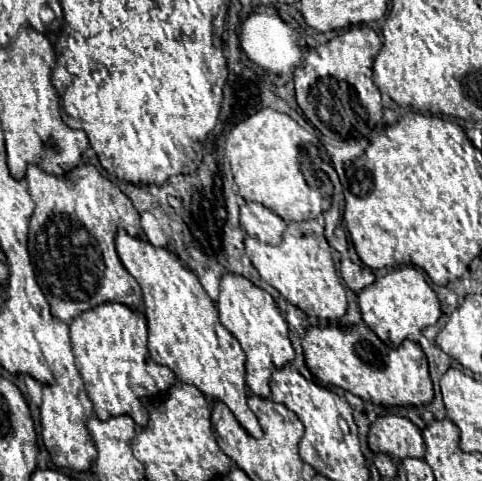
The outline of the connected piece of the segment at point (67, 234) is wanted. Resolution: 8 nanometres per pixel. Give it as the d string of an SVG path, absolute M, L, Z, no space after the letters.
M30 164L26 180L28 192L36 202L30 218L28 252L52 316L70 322L102 302L122 302L140 310L142 288L122 266L114 248L118 226L126 228L130 236L144 236L140 214L132 200L92 164L80 164L66 176L50 176L36 164Z

